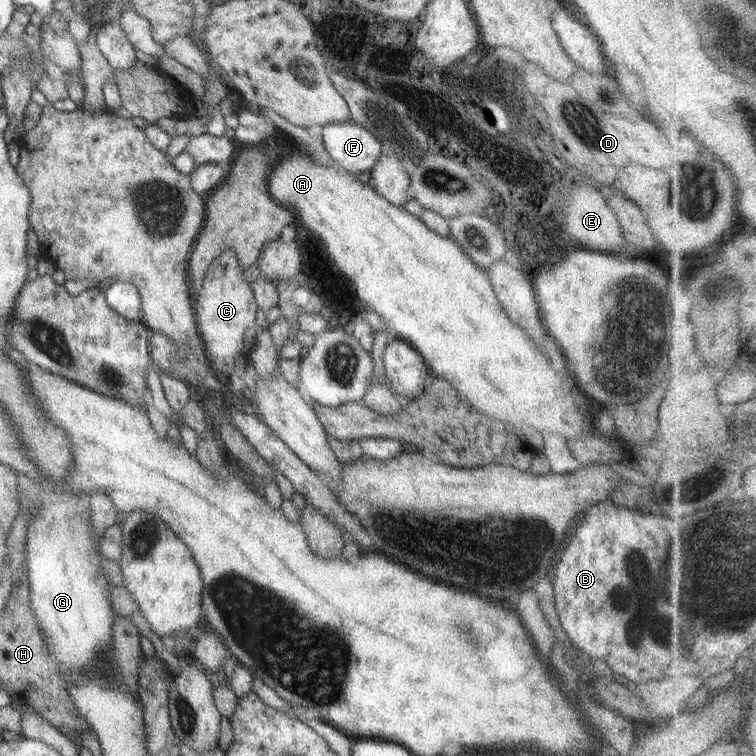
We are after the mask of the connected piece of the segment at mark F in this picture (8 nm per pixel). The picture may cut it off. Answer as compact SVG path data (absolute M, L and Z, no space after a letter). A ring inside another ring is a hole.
M356 122L324 125L321 134L326 152L348 173L370 170L383 155L380 140Z

